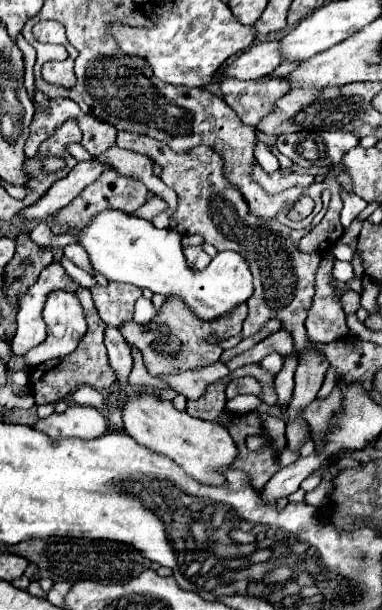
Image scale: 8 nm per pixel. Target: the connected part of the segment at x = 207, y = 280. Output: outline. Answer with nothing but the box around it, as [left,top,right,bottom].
[70,209,252,319]

